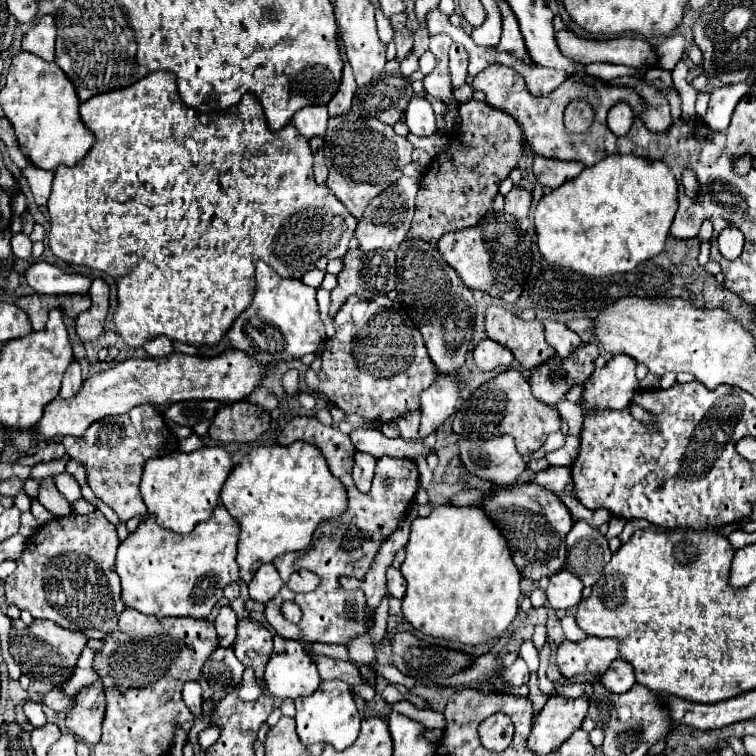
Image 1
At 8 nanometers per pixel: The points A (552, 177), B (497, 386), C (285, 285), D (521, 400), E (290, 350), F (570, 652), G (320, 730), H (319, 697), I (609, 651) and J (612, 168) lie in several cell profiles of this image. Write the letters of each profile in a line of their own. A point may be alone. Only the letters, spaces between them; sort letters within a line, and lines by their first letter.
A
B D
C E
F I
G H
J

